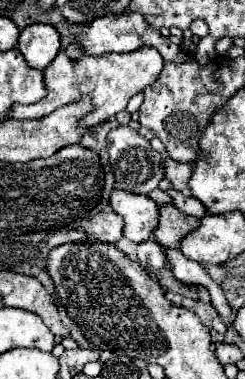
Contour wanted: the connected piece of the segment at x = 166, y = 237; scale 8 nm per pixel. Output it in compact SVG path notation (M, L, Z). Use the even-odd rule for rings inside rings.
M163 205L159 227L155 229L153 235L155 235L159 245L163 245L167 249L179 249L181 239L197 227L199 227L197 217L181 215L181 211L175 205Z

